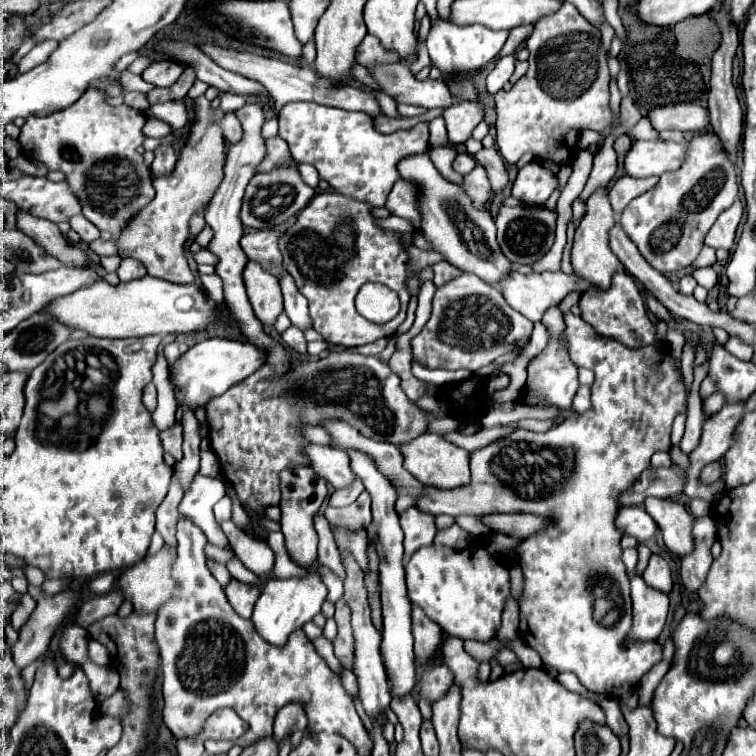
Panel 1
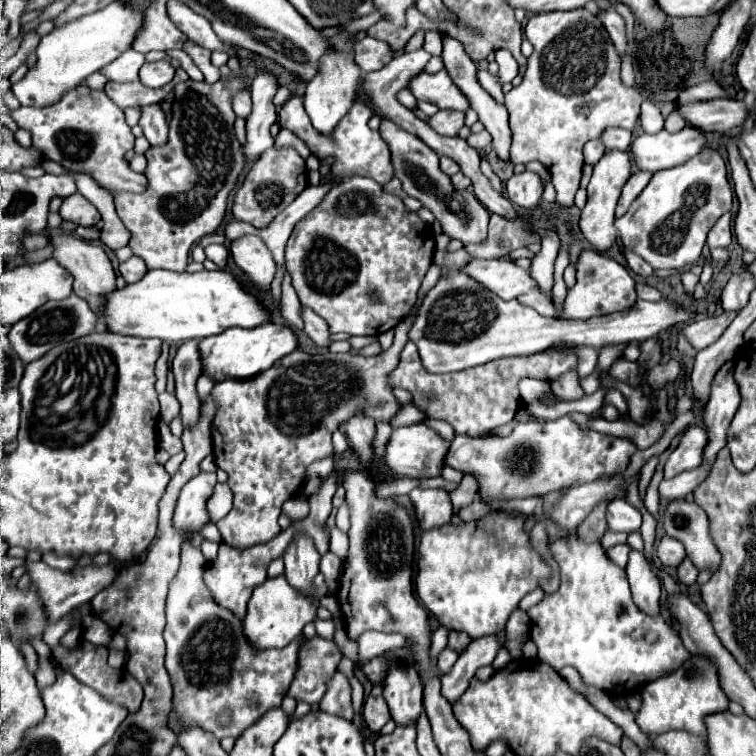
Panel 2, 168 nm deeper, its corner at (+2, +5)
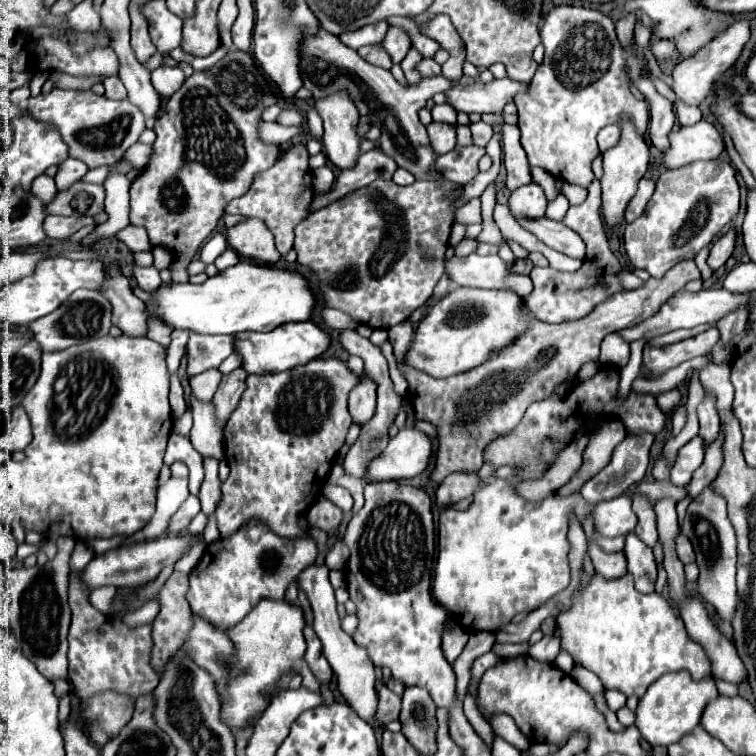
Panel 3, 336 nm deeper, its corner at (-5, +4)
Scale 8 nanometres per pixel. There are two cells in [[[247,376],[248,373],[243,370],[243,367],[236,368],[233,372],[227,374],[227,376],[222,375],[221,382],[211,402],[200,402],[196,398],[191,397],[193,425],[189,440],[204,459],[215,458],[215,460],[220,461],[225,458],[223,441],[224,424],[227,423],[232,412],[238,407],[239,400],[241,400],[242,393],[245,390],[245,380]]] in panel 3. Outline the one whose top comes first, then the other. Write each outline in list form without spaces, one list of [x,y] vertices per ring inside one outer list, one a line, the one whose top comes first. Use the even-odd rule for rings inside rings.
[[[243,367],[236,368],[227,376],[222,375],[221,382],[211,401],[214,405],[217,423],[227,423],[232,412],[238,407],[239,400],[241,400],[242,393],[245,390],[247,376],[248,373],[243,370]]]
[[[191,397],[193,425],[189,435],[192,446],[202,457],[222,460],[224,451],[224,424],[217,423],[214,405],[211,402],[200,402]]]

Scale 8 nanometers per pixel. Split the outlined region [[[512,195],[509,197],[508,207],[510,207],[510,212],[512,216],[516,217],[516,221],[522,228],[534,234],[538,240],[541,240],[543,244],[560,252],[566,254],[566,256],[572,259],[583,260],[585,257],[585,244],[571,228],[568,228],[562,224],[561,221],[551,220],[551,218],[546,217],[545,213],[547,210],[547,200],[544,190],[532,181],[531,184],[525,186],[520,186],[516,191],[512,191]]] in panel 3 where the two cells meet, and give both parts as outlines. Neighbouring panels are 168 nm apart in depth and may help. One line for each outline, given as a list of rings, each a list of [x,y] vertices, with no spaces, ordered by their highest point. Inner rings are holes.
[[[532,181],[531,184],[520,186],[511,194],[508,207],[510,207],[512,216],[528,218],[545,216],[549,201],[539,184]]]
[[[546,215],[540,218],[516,217],[516,221],[553,250],[572,259],[583,260],[585,257],[586,246],[582,238],[561,221],[551,220]]]

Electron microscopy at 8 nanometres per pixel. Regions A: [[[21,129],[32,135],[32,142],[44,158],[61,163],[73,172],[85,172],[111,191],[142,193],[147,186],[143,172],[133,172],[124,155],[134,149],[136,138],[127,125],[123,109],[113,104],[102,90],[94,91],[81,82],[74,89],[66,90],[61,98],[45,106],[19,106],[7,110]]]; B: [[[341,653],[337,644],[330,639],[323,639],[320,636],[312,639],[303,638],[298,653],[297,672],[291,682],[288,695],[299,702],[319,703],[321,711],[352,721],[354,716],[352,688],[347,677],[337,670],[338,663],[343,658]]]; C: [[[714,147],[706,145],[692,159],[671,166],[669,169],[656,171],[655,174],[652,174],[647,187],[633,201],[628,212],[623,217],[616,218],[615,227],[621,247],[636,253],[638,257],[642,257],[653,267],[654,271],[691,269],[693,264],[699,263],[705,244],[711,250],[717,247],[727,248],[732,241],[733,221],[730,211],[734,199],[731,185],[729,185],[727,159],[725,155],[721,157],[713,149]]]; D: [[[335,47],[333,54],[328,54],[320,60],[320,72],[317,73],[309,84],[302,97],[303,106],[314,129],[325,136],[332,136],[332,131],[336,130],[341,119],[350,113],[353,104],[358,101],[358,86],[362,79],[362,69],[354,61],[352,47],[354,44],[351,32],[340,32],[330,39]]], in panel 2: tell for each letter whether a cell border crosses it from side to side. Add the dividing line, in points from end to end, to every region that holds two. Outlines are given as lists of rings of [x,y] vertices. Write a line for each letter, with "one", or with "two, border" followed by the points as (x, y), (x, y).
A: one
B: two, border (336, 669), (328, 682), (327, 690), (320, 699), (320, 703)
C: two, border (729, 212), (727, 211), (710, 228), (706, 234), (706, 243)
D: one

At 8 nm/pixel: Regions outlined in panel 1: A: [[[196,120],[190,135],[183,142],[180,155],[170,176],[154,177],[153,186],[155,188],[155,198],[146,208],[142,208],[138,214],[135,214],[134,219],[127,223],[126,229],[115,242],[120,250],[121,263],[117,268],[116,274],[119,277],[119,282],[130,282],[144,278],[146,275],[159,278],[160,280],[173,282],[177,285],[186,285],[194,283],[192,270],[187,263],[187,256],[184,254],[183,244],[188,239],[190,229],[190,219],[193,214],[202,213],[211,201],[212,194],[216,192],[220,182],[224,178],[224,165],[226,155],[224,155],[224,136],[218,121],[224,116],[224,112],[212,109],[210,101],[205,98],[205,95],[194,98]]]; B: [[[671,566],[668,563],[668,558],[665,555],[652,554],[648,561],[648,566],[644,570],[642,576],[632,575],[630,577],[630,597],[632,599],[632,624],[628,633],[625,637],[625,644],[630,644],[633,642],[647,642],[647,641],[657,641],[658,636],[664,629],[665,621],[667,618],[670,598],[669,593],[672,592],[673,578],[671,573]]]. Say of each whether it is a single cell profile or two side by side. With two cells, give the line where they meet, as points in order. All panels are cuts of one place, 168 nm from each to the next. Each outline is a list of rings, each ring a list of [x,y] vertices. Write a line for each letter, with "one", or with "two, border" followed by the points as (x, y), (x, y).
A: two, border (122, 257), (132, 256), (138, 259), (143, 264), (147, 274)
B: two, border (642, 576), (642, 579), (652, 588), (667, 595)

